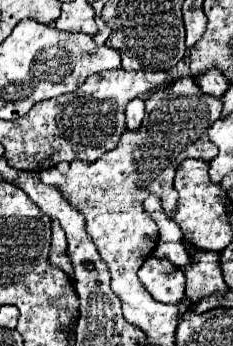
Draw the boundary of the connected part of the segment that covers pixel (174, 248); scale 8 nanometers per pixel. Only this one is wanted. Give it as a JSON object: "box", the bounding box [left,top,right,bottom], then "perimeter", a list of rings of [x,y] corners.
{"box":[155,241,189,268],"perimeter":[[[159,241],[155,249],[155,254],[157,254],[157,258],[167,258],[171,264],[175,264],[179,268],[183,268],[187,264],[187,256],[189,256],[182,242]]]}

